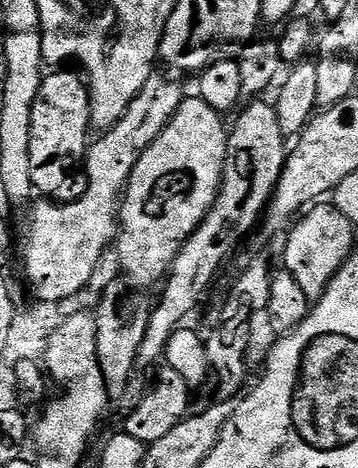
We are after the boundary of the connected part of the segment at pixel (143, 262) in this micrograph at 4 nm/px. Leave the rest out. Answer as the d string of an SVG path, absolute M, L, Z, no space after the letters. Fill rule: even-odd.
M198 97L184 98L183 104L173 113L169 125L141 153L141 161L133 169L127 190L121 200L121 234L117 239L119 247L119 263L123 271L136 283L139 289L162 284L171 269L171 262L183 248L183 242L205 221L209 209L219 192L223 180L223 166L227 156L228 128L223 128L224 116L215 111Z

